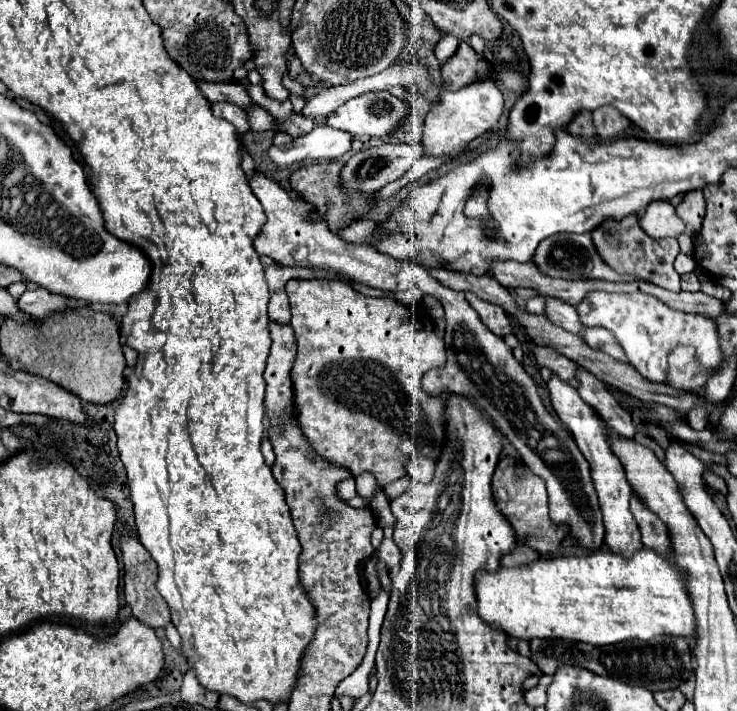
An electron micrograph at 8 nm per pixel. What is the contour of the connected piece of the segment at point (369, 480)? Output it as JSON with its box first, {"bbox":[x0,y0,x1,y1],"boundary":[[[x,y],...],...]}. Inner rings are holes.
{"bbox":[355,473,379,501],"boundary":[[[361,473],[355,481],[357,481],[357,495],[365,497],[367,501],[371,501],[373,495],[375,495],[375,491],[379,489],[375,477],[371,477],[371,473]]]}

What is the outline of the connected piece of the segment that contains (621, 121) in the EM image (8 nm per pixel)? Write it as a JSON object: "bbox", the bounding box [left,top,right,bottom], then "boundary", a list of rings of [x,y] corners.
{"bbox":[593,107,629,141],"boundary":[[[615,107],[595,109],[593,123],[601,141],[613,141],[619,133],[623,133],[629,127],[629,119],[623,117]]]}

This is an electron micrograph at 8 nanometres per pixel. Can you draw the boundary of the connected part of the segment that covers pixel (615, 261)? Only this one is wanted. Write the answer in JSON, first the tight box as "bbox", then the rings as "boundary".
{"bbox":[591,215,681,291],"boundary":[[[637,215],[623,217],[621,221],[605,221],[603,225],[599,225],[599,229],[591,231],[591,237],[603,261],[607,261],[607,265],[611,265],[611,269],[615,269],[617,273],[635,275],[669,291],[681,291],[679,273],[673,269],[673,261],[679,255],[677,239],[655,241],[647,237],[647,233],[643,233],[643,229],[637,223]]]}

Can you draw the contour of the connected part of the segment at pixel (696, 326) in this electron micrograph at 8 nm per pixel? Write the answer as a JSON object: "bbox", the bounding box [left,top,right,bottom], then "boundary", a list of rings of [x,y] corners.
{"bbox":[577,291,721,383],"boundary":[[[593,291],[577,307],[579,321],[589,327],[605,327],[613,333],[617,345],[623,349],[627,363],[647,381],[665,383],[667,381],[667,357],[677,345],[695,347],[695,357],[703,369],[715,369],[721,361],[719,329],[713,317],[683,313],[667,307],[653,295],[635,293],[607,293]]]}

